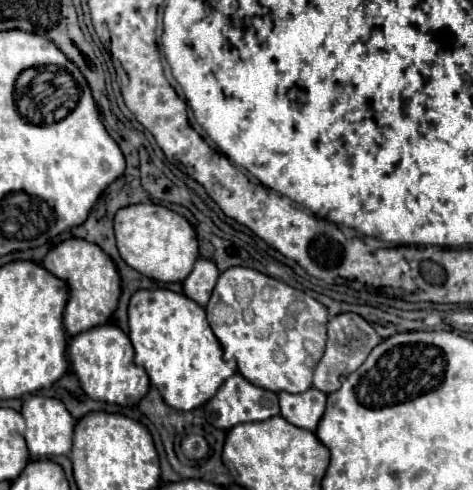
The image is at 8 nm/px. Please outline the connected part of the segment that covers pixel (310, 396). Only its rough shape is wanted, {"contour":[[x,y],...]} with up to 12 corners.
{"contour":[[318,389],[280,393],[280,415],[316,431],[326,411]]}

